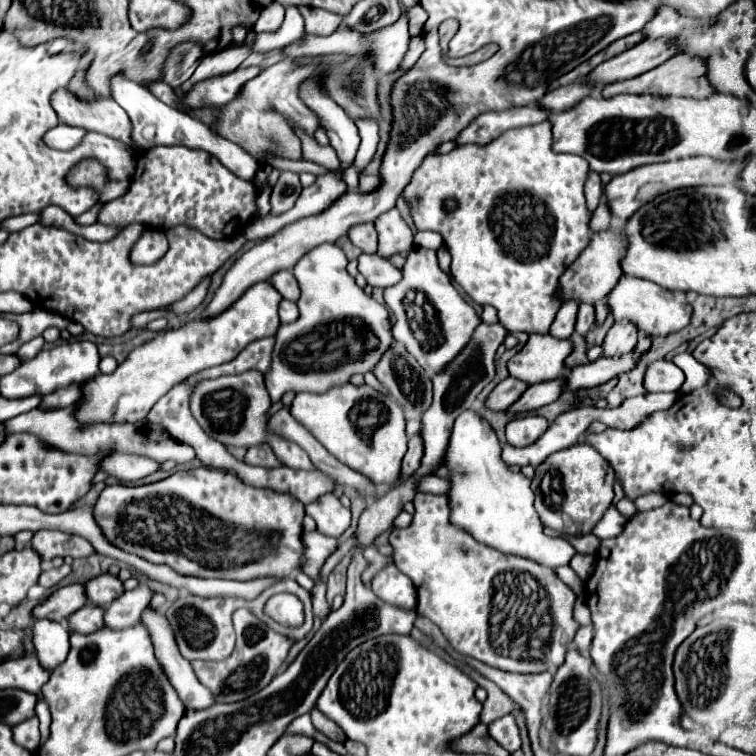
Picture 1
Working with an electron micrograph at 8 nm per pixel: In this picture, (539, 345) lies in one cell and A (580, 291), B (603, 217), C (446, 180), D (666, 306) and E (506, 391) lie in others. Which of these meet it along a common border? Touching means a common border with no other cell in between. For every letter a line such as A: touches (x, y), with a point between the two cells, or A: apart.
A: apart
B: apart
C: touches (539, 332)
D: apart
E: touches (519, 380)

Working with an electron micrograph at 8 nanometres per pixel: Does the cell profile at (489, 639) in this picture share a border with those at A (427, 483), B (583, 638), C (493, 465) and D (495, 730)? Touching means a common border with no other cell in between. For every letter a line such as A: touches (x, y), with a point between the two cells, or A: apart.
A: touches (431, 493)
B: touches (574, 636)
C: touches (490, 546)
D: apart

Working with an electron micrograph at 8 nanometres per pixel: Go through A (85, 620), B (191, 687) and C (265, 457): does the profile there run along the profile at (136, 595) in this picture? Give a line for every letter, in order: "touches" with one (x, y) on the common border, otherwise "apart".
A: touches (102, 617)
B: touches (141, 613)
C: apart

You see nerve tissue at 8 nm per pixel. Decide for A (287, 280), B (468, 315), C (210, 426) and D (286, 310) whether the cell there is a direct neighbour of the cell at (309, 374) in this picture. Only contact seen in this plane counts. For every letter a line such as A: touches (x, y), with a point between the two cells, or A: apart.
A: touches (297, 284)
B: touches (391, 332)
C: touches (267, 389)
D: touches (296, 318)

